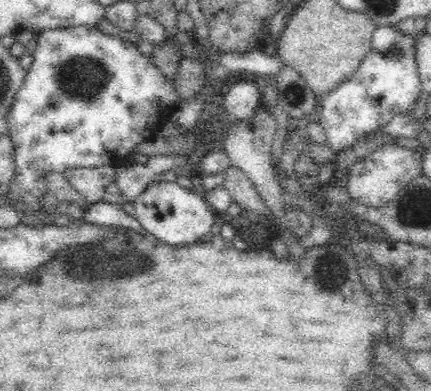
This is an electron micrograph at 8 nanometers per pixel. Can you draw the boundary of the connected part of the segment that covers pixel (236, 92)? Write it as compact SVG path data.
M240 80L230 86L226 98L224 98L224 110L228 116L236 118L246 118L250 116L256 108L262 108L262 88L254 80Z

